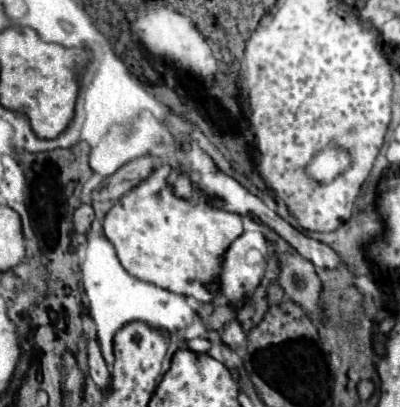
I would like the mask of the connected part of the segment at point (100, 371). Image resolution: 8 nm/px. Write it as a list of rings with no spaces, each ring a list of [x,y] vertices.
[[[84,337],[84,341],[88,349],[88,375],[94,379],[96,385],[106,385],[106,381],[110,381],[110,371],[100,353],[100,345],[96,343],[96,339],[90,337]]]

